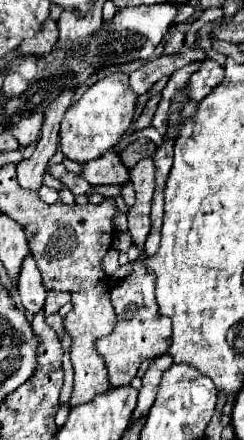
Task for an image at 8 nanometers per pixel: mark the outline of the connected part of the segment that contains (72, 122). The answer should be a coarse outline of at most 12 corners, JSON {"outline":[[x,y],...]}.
{"outline":[[127,74],[89,86],[63,116],[61,144],[83,164],[131,128]]}

